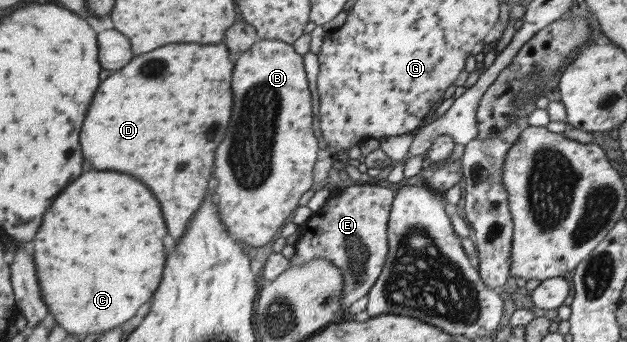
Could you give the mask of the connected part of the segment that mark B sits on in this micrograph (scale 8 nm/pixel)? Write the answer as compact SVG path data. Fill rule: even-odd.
M258 40L249 50L243 52L239 60L237 60L237 72L233 70L233 82L231 82L231 88L233 88L233 110L231 110L231 122L229 128L227 128L227 134L223 138L223 142L217 146L217 152L215 152L215 176L217 176L217 184L215 186L215 200L218 208L218 215L224 222L226 229L233 238L245 242L254 247L265 246L275 234L279 232L279 228L287 222L287 218L293 214L299 206L299 200L301 196L311 189L314 184L313 173L314 166L317 162L319 144L317 143L317 137L313 132L313 98L311 97L311 90L309 90L309 82L307 81L307 75L305 73L303 56L299 55L294 50L294 45L288 42L280 40Z

